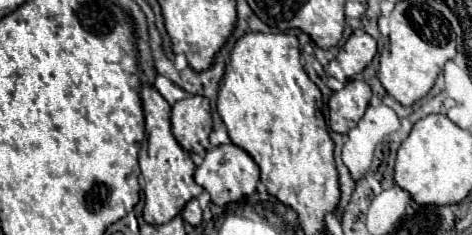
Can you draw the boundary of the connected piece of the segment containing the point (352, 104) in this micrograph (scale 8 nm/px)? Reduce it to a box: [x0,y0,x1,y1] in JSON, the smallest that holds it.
[329,80,371,134]

